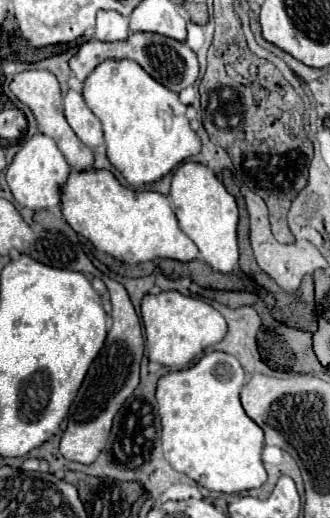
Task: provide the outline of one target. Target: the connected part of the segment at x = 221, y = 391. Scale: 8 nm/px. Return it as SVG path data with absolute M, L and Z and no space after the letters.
M222 351L206 353L194 367L168 373L156 385L166 461L210 491L242 493L266 481L260 461L264 433L240 405L242 385L244 371L238 359Z

